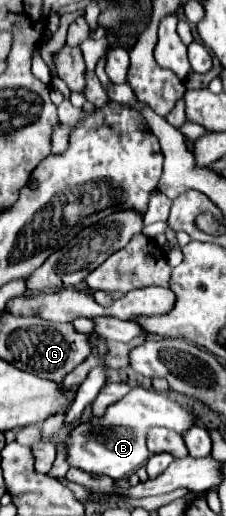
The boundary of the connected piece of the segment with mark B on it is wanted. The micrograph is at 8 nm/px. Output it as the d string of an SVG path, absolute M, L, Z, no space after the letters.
M135 386L123 400L111 404L103 418L93 416L91 422L79 424L73 430L71 438L67 440L69 464L91 474L107 474L113 480L119 480L129 472L135 472L141 464L149 460L149 450L147 450L149 428L166 427L177 434L183 434L195 424L197 424L197 414L193 412L193 408L183 408L179 402L171 400L163 392Z

